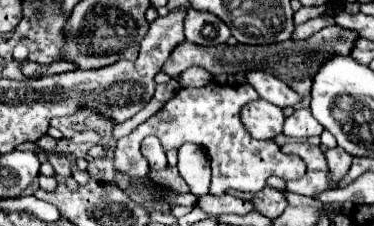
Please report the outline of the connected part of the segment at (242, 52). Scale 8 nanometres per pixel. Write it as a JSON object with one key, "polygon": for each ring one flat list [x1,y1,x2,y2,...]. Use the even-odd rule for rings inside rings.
{"polygon":[[332,25,332,27,320,29,318,33,314,33,312,37,308,37,304,41,282,41,282,43,264,45,264,47,242,45,242,43,238,43,238,45,226,45,224,43,220,47,214,47,214,49,204,49,200,45,192,45,190,41,182,41,180,45,176,45,176,49,168,57,166,65,162,67,162,71,168,73,170,77,178,77,184,69,194,67,194,65,208,69,212,75,240,73,240,69,264,69,264,71,280,77,290,89,300,93,300,97,306,97,306,95,310,95,312,75,320,67,320,61,324,61,332,53,348,55,354,41,356,41,356,37,358,35,354,31,346,31,346,29,338,27,338,25]]}

